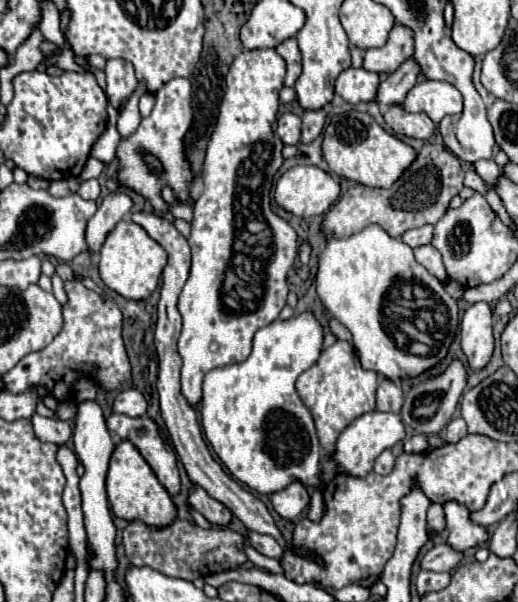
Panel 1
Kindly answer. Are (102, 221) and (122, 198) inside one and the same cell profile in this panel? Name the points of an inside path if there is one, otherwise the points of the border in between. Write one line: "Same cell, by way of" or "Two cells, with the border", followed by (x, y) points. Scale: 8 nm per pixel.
Same cell, by way of (105, 224)

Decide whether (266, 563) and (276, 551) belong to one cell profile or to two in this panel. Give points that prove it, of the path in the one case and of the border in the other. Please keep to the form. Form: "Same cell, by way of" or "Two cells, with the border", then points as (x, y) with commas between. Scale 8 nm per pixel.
Two cells, with the border (247, 542), (250, 546), (254, 547), (254, 549), (256, 549), (258, 553), (279, 560)

